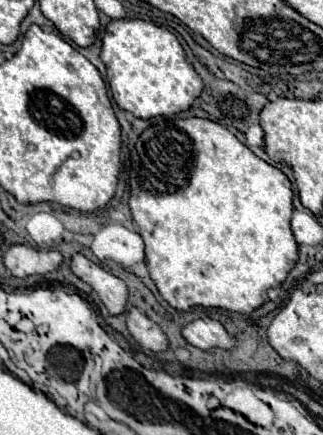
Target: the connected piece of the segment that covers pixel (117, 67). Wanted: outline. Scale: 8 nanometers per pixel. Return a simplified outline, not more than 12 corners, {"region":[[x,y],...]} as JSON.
{"region":[[111,20],[101,60],[117,106],[143,120],[203,88],[175,34]]}

